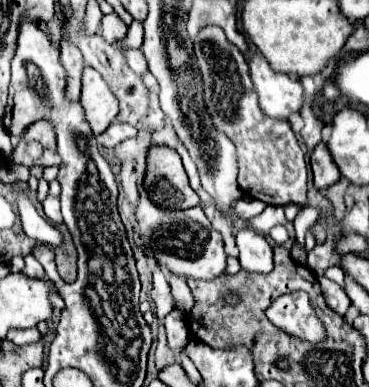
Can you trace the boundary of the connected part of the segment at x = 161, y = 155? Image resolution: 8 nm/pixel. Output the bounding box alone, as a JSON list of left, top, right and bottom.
[143,146,199,210]

